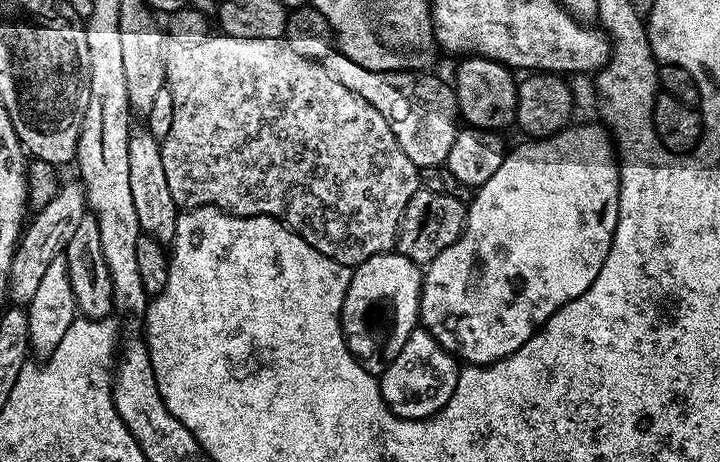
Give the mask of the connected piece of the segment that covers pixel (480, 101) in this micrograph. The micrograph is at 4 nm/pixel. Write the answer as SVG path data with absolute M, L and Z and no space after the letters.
M465 56L459 61L460 69L456 72L454 79L454 91L456 94L456 106L458 116L467 127L481 128L484 132L503 133L503 128L512 128L516 122L516 85L518 83L513 69L504 64L499 64L497 60L491 60L485 56Z

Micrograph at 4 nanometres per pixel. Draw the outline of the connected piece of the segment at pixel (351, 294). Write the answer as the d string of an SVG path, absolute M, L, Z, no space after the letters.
M399 250L379 252L352 268L350 286L342 302L340 325L350 354L367 372L373 374L385 372L391 360L402 350L402 346L406 346L406 338L410 338L420 319L420 287L423 284L421 265L403 256Z

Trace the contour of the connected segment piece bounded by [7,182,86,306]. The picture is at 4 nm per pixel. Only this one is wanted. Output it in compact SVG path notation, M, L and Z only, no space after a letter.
M76 182L73 184L61 183L56 189L54 198L50 198L50 202L35 213L36 217L33 220L31 217L27 221L21 238L16 243L16 253L10 262L8 271L7 299L13 305L27 306L30 298L34 298L34 293L38 290L45 271L50 267L50 262L54 262L54 258L62 255L74 230L78 230L78 222L82 222L85 214L86 201L83 187Z

